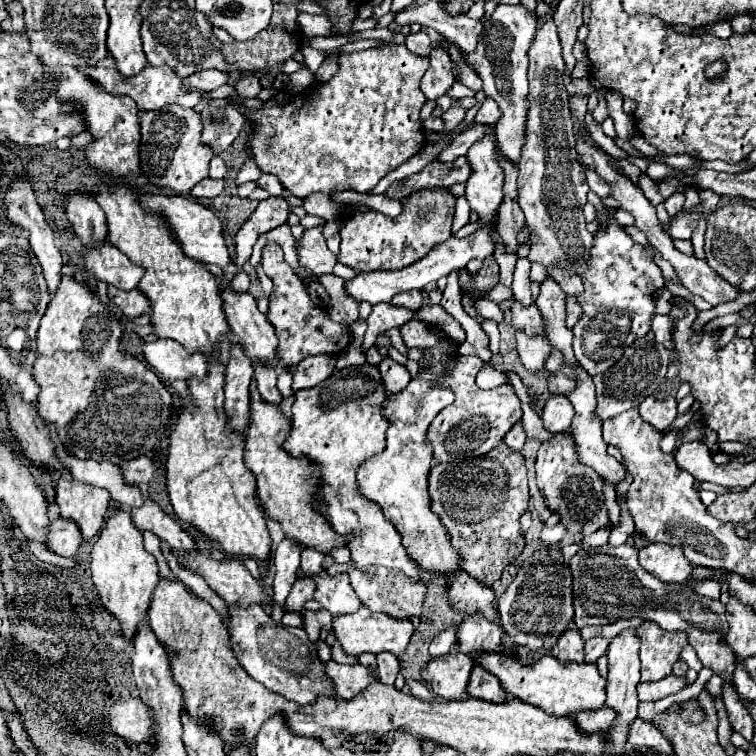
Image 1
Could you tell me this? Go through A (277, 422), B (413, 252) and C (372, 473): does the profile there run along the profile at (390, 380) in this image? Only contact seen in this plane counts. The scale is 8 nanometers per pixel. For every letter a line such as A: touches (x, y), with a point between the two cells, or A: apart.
A: apart
B: apart
C: touches (402, 389)

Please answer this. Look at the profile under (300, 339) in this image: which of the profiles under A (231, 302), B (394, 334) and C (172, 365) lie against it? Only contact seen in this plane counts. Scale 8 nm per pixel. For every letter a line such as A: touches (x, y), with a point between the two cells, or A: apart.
A: touches (276, 337)
B: apart
C: apart

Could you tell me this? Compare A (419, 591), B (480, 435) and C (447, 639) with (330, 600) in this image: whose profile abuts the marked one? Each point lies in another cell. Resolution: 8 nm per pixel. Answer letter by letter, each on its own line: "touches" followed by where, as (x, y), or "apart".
A: touches (353, 589)
B: apart
C: apart

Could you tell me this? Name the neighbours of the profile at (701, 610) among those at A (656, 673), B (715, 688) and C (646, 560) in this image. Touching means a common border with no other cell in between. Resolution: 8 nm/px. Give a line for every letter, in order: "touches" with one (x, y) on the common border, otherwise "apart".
A: touches (669, 630)
B: touches (719, 676)
C: touches (655, 574)

